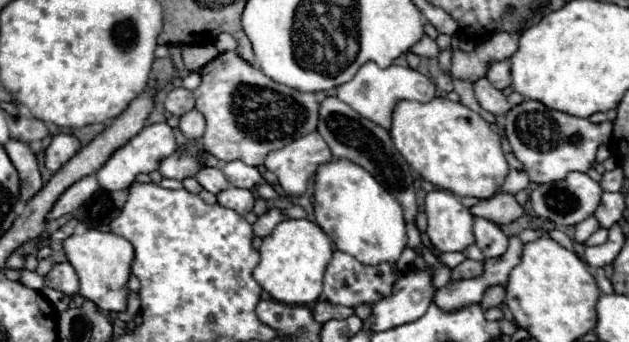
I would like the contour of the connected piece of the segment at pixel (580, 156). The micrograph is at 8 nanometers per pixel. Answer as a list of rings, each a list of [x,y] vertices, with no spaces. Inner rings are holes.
[[[524,101],[506,113],[506,137],[512,145],[512,153],[524,165],[530,181],[550,183],[562,181],[570,171],[586,173],[594,165],[596,151],[602,143],[608,143],[612,135],[612,123],[590,123],[556,109],[548,109],[540,101]]]

